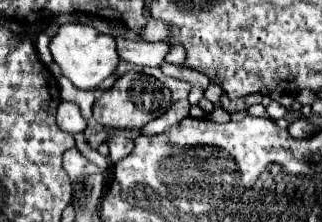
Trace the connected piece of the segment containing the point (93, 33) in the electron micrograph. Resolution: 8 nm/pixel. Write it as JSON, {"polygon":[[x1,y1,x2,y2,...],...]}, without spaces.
{"polygon":[[67,23,61,25,57,35,51,39,51,55,55,63,61,67,63,75,71,79,71,83,81,91,97,91,101,83,117,69,119,55,115,49,115,39,111,35,103,35,91,25]]}

